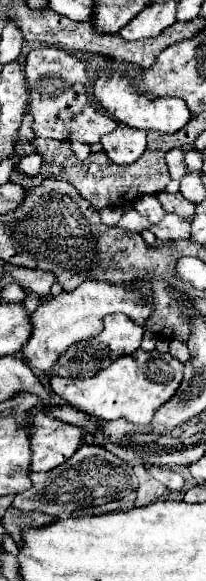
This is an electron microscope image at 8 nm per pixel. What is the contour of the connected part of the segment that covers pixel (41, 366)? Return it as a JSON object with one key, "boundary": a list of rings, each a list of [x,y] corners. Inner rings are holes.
{"boundary":[[[84,281],[74,291],[62,291],[60,295],[44,301],[30,317],[34,329],[32,337],[22,349],[26,363],[38,371],[52,369],[52,365],[70,345],[96,337],[104,327],[104,317],[116,311],[128,315],[136,325],[144,327],[152,315],[152,283],[132,281],[130,285],[114,285],[104,281]]]}

